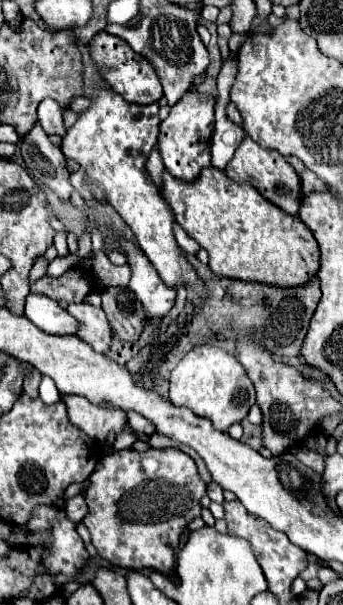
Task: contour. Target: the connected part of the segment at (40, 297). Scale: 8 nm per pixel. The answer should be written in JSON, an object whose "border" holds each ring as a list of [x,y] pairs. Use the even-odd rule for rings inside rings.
{"border":[[[29,292],[25,298],[25,318],[29,318],[37,328],[51,334],[75,334],[75,318],[63,310],[55,300],[39,292]]]}

